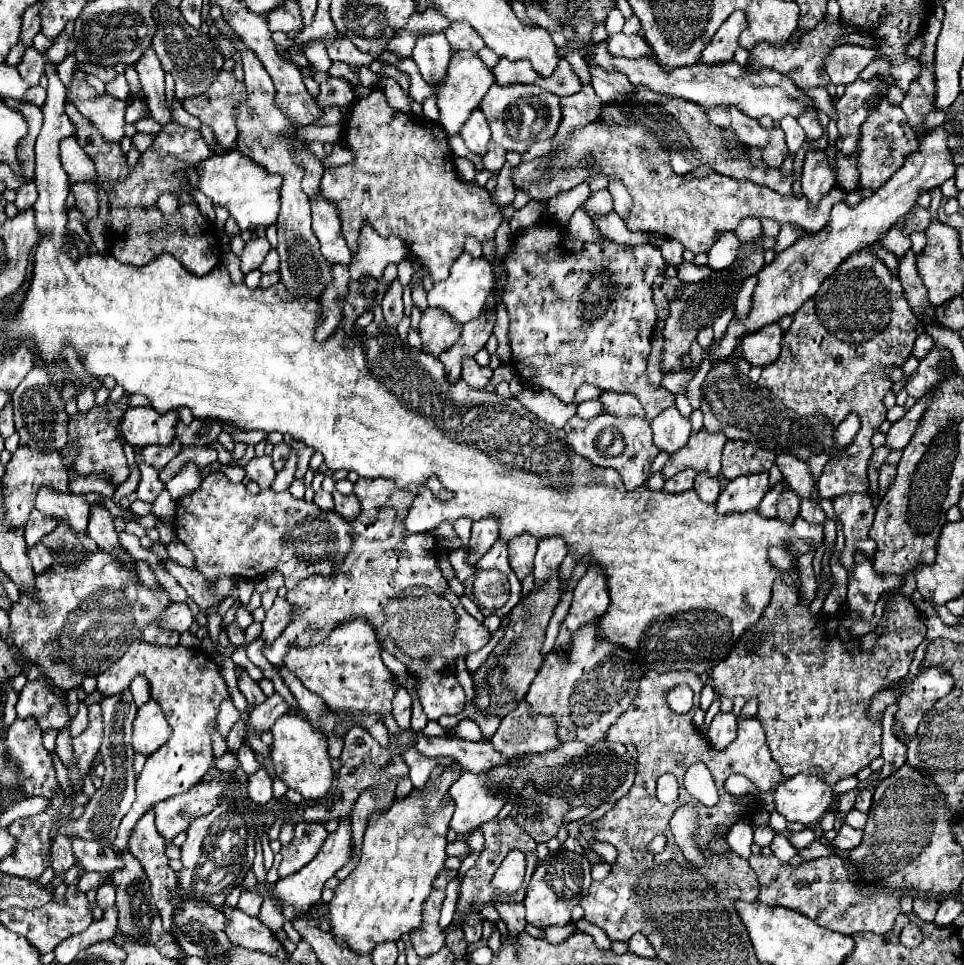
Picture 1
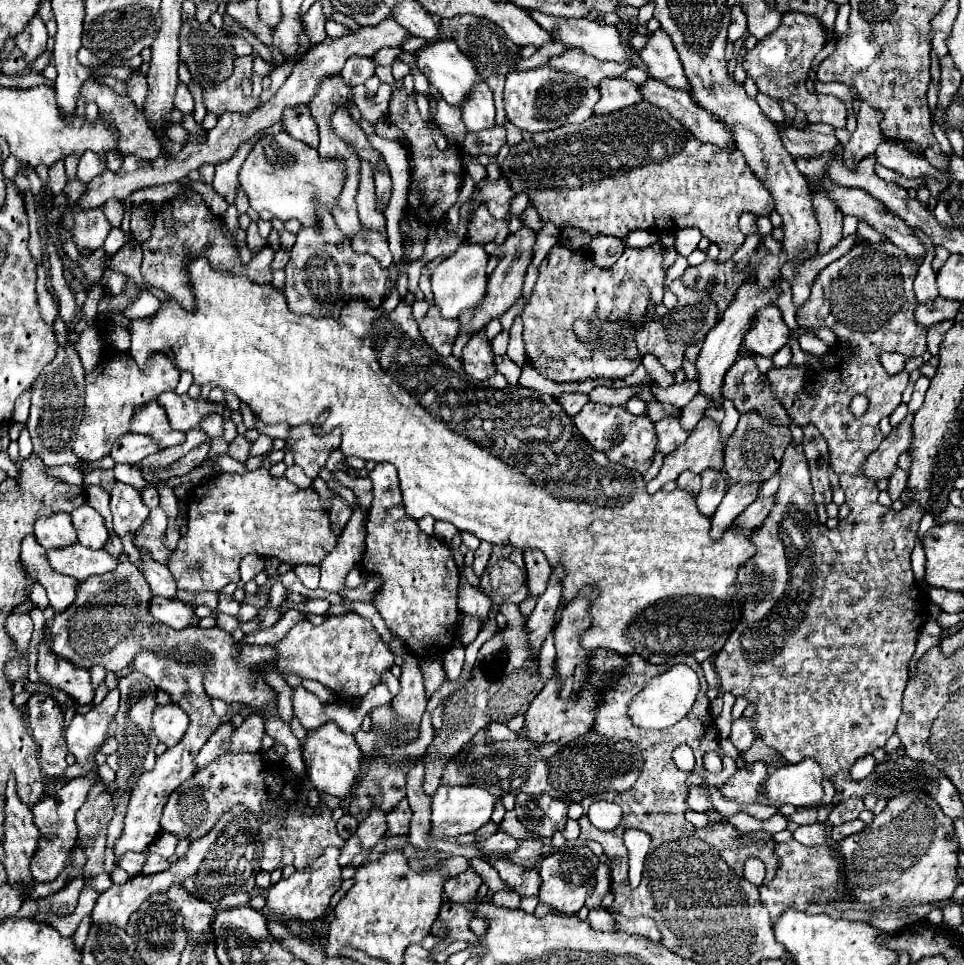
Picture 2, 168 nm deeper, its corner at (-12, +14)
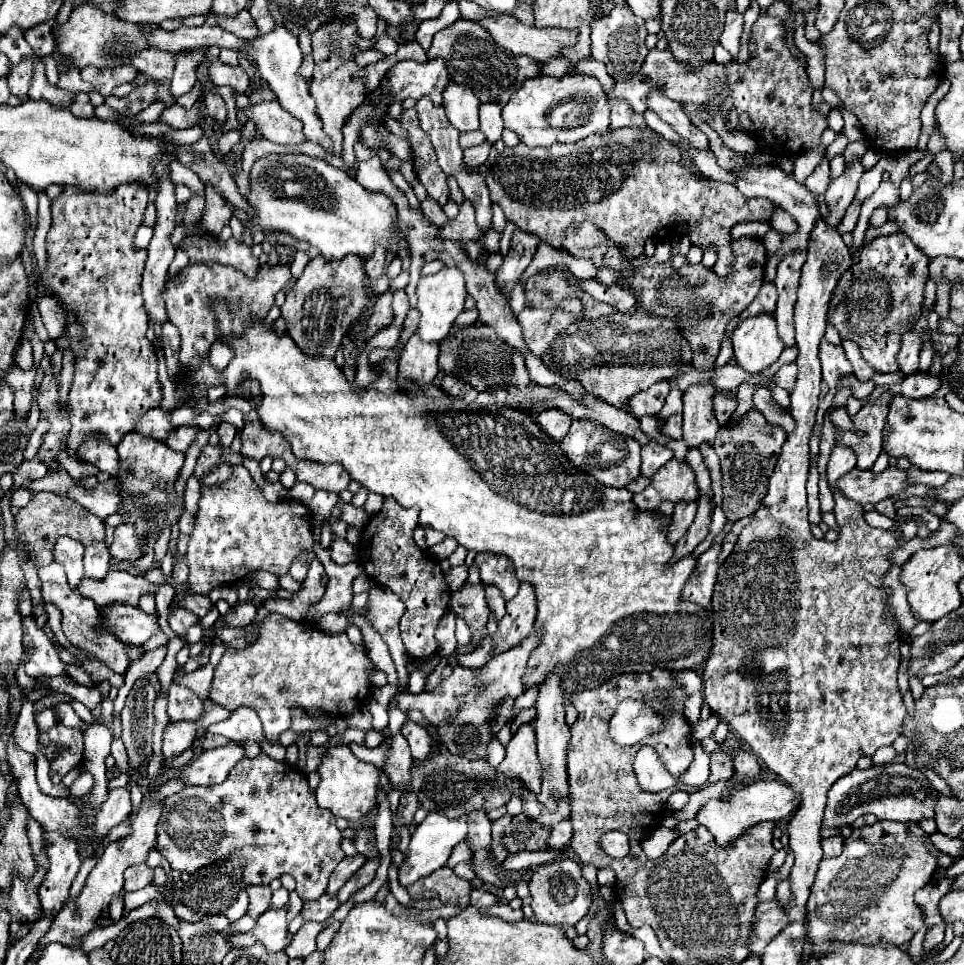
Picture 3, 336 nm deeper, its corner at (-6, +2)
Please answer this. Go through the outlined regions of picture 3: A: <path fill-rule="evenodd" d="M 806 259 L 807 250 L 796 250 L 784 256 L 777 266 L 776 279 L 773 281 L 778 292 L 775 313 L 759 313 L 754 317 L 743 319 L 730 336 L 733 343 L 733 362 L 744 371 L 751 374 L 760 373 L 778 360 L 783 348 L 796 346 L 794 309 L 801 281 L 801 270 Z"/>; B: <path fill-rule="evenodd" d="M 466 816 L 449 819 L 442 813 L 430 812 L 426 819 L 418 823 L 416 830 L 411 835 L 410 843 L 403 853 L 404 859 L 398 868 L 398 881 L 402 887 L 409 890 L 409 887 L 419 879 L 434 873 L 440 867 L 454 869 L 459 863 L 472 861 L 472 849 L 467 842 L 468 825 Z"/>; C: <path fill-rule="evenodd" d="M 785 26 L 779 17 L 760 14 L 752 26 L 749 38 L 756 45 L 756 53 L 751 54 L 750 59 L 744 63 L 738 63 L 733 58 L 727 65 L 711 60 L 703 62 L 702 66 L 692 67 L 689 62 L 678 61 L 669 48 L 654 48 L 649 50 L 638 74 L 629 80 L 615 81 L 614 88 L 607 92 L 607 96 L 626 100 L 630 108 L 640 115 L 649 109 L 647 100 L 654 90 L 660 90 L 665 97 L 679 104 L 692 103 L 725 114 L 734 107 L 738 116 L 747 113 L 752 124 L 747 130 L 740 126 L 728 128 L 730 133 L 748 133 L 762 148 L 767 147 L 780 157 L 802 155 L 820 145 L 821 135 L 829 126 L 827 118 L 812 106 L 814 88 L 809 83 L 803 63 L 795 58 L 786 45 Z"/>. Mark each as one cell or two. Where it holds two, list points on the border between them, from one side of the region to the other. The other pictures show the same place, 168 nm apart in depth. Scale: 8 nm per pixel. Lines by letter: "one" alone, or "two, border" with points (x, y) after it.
A: two, border (773, 313), (777, 337), (783, 347)
B: two, border (466, 840), (458, 842), (451, 849), (445, 863), (446, 865)
C: one

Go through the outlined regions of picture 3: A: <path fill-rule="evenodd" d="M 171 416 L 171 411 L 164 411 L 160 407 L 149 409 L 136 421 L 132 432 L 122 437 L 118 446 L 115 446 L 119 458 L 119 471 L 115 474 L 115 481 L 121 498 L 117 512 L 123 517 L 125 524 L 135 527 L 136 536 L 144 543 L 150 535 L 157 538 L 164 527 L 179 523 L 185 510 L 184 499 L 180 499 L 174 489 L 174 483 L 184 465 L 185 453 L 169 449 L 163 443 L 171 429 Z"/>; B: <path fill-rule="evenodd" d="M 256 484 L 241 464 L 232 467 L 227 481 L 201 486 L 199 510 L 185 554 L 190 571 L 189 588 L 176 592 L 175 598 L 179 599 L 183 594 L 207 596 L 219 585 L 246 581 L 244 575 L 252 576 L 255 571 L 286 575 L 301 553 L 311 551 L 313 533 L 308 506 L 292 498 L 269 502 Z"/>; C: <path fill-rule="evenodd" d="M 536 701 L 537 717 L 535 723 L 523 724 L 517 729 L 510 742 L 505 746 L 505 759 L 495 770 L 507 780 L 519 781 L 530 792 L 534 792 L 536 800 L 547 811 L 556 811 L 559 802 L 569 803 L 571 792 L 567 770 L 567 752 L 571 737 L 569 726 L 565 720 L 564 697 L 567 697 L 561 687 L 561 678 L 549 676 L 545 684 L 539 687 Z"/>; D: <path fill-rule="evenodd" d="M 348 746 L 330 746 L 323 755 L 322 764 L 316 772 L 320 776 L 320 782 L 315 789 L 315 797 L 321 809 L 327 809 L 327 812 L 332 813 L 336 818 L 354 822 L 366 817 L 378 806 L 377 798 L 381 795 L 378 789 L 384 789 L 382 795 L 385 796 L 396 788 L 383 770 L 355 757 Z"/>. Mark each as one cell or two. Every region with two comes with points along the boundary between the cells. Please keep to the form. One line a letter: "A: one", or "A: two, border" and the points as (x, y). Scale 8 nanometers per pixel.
A: two, border (132, 432), (143, 436), (150, 436), (162, 442)
B: one
C: two, border (532, 723), (541, 778), (540, 792), (537, 796)
D: one

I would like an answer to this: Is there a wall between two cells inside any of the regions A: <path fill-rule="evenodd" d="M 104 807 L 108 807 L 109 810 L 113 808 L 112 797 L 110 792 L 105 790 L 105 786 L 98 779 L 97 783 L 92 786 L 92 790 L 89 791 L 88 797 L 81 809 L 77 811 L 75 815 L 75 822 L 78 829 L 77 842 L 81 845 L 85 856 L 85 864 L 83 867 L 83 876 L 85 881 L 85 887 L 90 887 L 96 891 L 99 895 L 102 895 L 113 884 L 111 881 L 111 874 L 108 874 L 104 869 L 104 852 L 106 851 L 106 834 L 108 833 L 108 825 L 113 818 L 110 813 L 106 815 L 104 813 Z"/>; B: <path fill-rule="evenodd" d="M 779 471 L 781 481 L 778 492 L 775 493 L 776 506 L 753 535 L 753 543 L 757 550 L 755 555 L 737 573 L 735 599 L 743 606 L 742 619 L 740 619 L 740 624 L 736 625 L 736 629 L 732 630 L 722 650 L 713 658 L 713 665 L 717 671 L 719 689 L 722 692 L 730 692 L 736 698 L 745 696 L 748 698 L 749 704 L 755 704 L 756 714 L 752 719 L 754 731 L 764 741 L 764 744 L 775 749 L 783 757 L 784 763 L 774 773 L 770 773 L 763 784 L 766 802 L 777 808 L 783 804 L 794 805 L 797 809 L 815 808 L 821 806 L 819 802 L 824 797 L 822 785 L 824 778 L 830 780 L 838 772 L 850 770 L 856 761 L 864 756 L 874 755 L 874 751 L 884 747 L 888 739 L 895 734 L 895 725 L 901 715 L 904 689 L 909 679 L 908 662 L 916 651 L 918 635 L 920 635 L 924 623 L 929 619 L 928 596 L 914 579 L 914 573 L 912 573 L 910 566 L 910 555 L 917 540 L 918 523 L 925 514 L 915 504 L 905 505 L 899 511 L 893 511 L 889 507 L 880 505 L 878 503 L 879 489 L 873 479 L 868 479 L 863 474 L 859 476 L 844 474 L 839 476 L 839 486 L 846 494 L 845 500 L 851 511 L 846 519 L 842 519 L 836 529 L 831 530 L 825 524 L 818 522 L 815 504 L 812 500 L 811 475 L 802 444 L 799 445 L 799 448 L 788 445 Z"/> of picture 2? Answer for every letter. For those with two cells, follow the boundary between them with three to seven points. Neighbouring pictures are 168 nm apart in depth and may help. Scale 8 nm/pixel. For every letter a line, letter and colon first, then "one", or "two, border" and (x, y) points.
A: one
B: two, border (784, 763), (795, 763), (809, 756), (819, 765), (823, 778)

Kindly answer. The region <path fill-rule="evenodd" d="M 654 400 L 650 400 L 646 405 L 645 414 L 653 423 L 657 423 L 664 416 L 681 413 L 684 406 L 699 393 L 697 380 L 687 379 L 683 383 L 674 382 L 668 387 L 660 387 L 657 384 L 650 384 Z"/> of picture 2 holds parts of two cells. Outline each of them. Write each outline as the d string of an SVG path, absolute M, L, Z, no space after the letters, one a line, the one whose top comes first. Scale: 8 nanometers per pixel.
M687 379L683 383L674 382L668 387L660 387L657 384L650 384L654 400L660 403L673 405L682 410L699 393L699 384L697 380Z
M650 400L646 405L645 411L646 416L655 424L657 421L662 420L664 416L671 416L673 414L680 415L680 413L681 410L678 410L678 408L673 405L660 403L660 401L657 400Z

